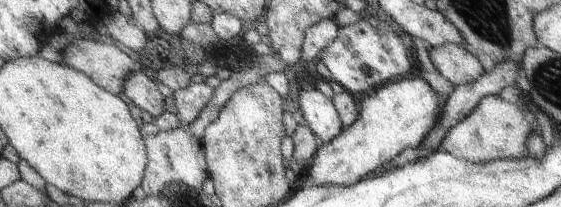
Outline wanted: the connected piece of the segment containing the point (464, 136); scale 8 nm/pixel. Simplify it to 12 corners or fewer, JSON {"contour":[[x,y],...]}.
{"contour":[[482,97],[440,151],[486,165],[524,161],[538,127],[518,105]]}

